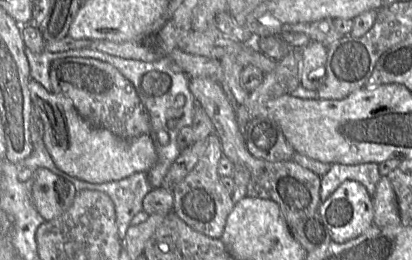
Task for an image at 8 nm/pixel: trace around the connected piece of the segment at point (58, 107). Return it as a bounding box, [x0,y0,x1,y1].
[28,78,158,183]

